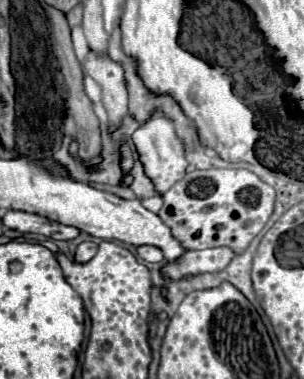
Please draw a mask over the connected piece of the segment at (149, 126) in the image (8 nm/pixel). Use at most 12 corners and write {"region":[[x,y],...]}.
{"region":[[155,110],[131,136],[159,194],[185,176],[185,144]]}

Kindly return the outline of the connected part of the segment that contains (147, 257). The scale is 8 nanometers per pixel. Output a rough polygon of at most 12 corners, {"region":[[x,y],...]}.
{"region":[[149,244],[137,246],[145,262],[163,262],[163,252]]}

